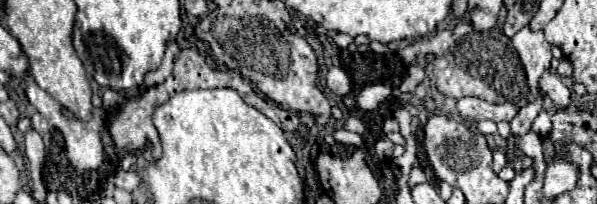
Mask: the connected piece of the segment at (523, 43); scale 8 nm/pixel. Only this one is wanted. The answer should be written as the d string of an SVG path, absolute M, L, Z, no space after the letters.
M528 26L522 28L514 38L512 44L516 48L516 52L520 54L520 60L524 64L526 70L526 78L528 78L528 88L532 94L538 94L538 80L542 76L544 70L550 68L550 60L552 60L552 52L550 52L550 44L546 42L542 32L534 32Z

